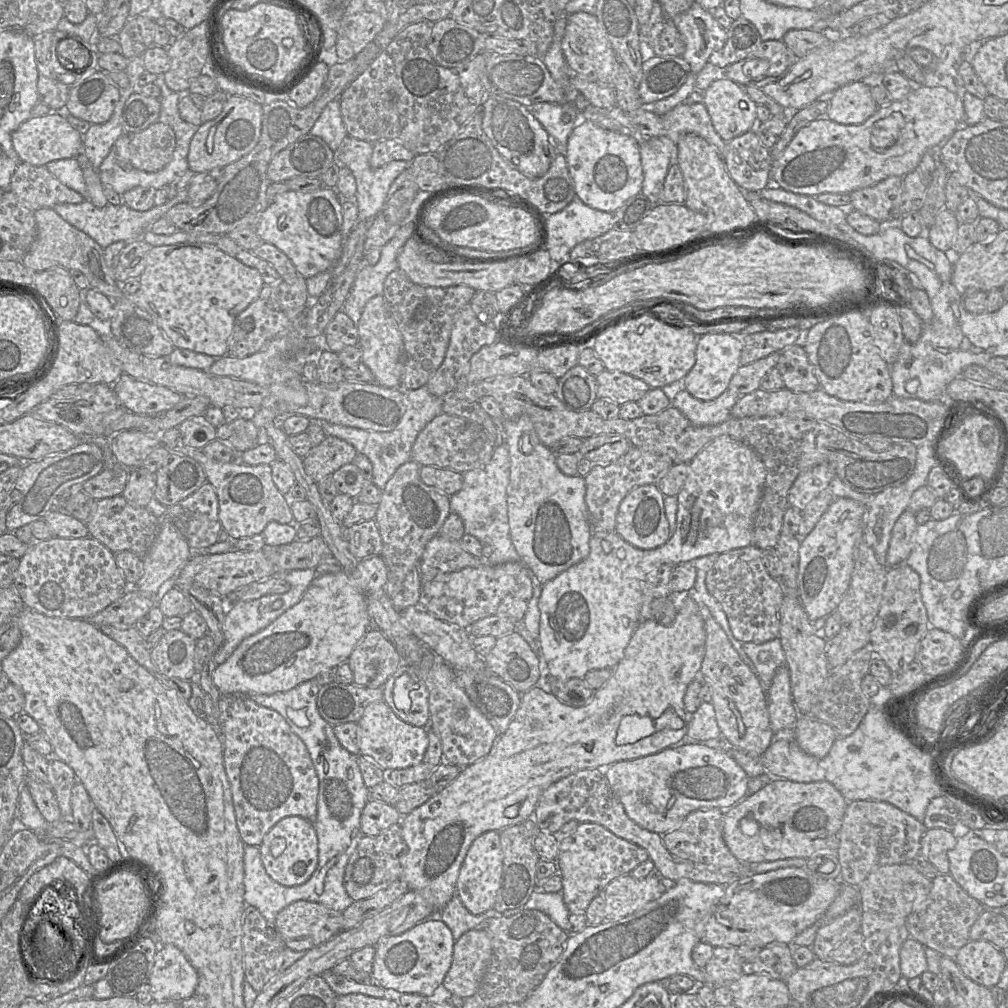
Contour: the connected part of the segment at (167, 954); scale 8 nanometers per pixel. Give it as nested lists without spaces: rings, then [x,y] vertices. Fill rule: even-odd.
[[[160,945],[148,983],[154,1001],[179,1003],[195,994],[198,973],[176,946]]]

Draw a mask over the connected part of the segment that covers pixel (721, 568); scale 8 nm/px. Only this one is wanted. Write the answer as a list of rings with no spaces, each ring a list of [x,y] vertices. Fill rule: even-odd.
[[[749,545],[719,554],[707,572],[706,587],[721,604],[737,640],[764,643],[779,637],[784,588],[779,580],[769,575],[762,560],[762,549]]]

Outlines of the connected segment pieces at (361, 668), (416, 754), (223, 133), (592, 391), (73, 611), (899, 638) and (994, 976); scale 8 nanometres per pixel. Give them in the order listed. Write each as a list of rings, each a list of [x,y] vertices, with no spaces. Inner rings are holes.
[[[370,628],[366,632],[347,662],[353,672],[353,684],[366,688],[382,688],[403,663],[395,646],[377,628]]]
[[[383,700],[368,705],[357,726],[359,755],[371,760],[386,772],[423,762],[429,743],[428,729],[404,722]]]
[[[229,96],[222,112],[215,119],[202,123],[193,136],[187,157],[189,170],[196,174],[214,168],[224,168],[248,154],[260,139],[262,114],[262,105],[243,96]]]
[[[577,364],[558,379],[555,395],[572,411],[589,410],[597,399],[596,376]]]
[[[90,536],[86,538],[77,538],[77,539],[65,539],[53,537],[45,541],[35,541],[33,542],[33,544],[29,544],[27,552],[22,556],[22,558],[19,559],[19,566],[16,572],[15,580],[13,582],[13,587],[15,588],[16,592],[22,599],[27,609],[34,610],[49,617],[69,618],[69,619],[89,619],[91,616],[101,612],[110,604],[117,601],[126,593],[126,591],[129,588],[132,588],[128,586],[120,569],[116,564],[115,554],[110,550],[108,550],[98,540]]]
[[[906,563],[889,567],[882,601],[870,633],[870,644],[891,672],[905,670],[916,659],[917,646],[929,630],[927,611],[920,592],[920,576]]]
[[[970,940],[959,950],[955,961],[967,977],[987,988],[999,982],[1007,964],[1002,950],[987,940]]]

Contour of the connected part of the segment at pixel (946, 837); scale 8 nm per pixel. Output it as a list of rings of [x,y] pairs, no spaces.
[[[943,828],[927,829],[921,838],[920,854],[935,866],[939,873],[949,873],[948,852],[957,843],[955,835]]]

